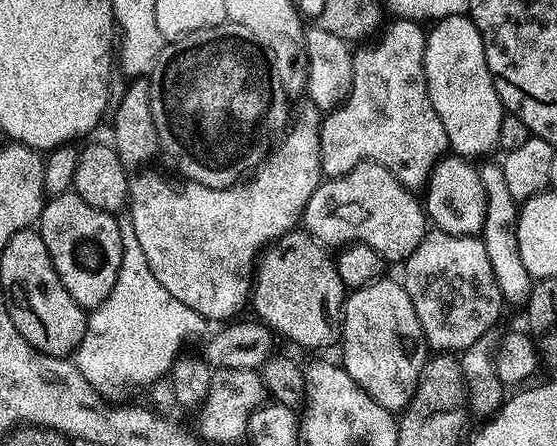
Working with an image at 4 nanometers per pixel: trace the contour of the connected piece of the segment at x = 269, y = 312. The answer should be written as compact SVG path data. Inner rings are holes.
M295 228L271 242L260 255L252 283L252 306L259 319L277 335L303 346L306 350L326 350L342 341L342 312L346 304L346 285L340 280L338 263L331 251L317 242L305 229Z

